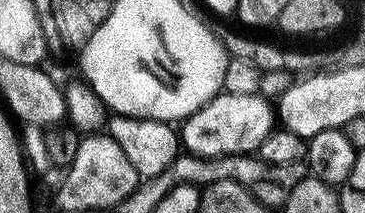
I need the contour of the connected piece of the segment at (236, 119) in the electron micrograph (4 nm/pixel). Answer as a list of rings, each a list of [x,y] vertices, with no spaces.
[[[223,92],[181,123],[180,142],[198,158],[231,158],[237,154],[250,156],[275,126],[275,111],[261,94],[232,96]]]

